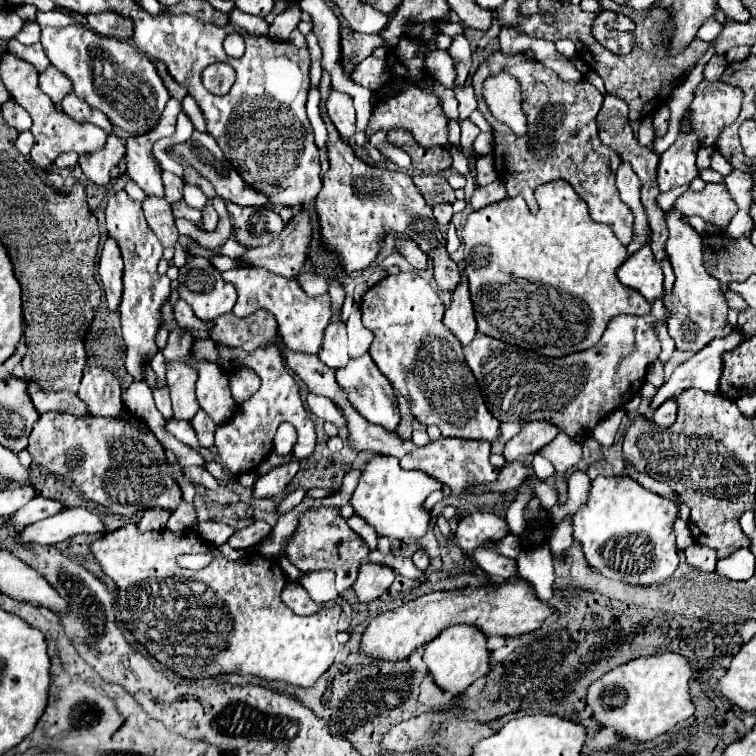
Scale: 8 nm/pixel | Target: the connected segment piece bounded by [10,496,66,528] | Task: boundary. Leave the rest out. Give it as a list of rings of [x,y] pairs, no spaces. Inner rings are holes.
[[[38,496],[38,498],[32,498],[24,508],[20,508],[16,514],[12,514],[10,518],[10,524],[14,526],[28,526],[28,524],[34,524],[46,516],[54,516],[58,512],[62,512],[66,506],[60,502],[60,500],[52,500],[52,498],[44,498],[44,496]]]

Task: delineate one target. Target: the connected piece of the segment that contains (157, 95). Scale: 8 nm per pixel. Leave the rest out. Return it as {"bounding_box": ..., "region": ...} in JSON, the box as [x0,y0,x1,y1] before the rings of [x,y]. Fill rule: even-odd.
{"bounding_box":[36,10,170,136],"region":[[[38,10],[36,22],[41,27],[40,42],[48,60],[70,78],[78,96],[108,116],[112,126],[132,136],[146,134],[156,126],[170,94],[146,54],[128,42],[98,36],[62,10]]]}

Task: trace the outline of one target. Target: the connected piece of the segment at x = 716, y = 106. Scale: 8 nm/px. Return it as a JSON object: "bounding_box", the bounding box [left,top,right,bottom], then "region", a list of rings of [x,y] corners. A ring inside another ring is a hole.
{"bounding_box":[690,82,742,146],"region":[[[700,82],[690,104],[690,128],[706,146],[714,146],[718,132],[730,126],[742,104],[742,90],[722,82]]]}

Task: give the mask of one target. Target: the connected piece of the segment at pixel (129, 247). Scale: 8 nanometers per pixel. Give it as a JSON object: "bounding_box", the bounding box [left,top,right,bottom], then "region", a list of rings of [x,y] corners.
{"bounding_box":[106,190,172,380],"region":[[[124,190],[112,194],[106,206],[106,226],[108,226],[108,234],[120,244],[124,258],[124,292],[118,310],[122,316],[122,336],[128,348],[126,370],[134,380],[142,380],[142,370],[144,370],[142,360],[158,352],[154,338],[158,328],[162,326],[160,308],[170,296],[172,282],[168,276],[160,276],[156,272],[156,266],[162,260],[162,244],[158,244],[158,238],[154,236],[154,232],[150,232],[150,226],[142,216],[140,202],[128,198]]]}

